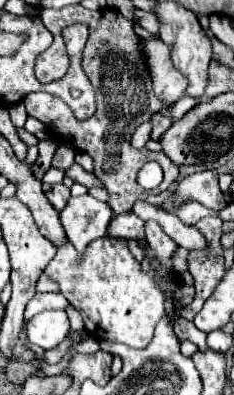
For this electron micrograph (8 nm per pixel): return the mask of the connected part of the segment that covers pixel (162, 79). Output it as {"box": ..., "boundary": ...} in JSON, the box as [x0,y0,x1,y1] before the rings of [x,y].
{"box":[147,40,187,106],"boundary":[[[147,40],[147,62],[153,74],[153,88],[165,100],[165,106],[177,102],[187,86],[183,74],[177,72],[169,58],[169,48],[161,40]]]}

